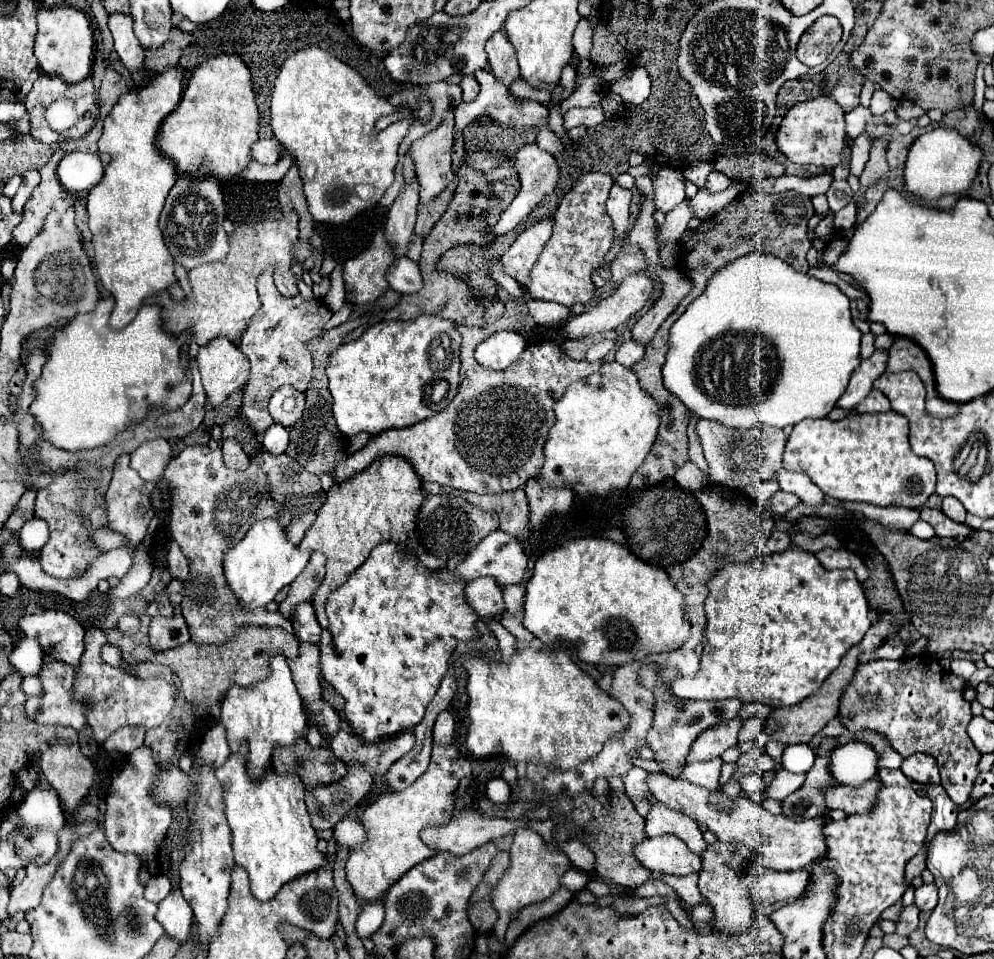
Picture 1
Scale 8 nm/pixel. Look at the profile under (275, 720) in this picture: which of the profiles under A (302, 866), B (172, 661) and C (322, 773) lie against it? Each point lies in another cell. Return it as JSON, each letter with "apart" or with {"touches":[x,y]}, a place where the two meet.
{"A":{"touches":[247,762]},"B":{"touches":[260,679]},"C":{"touches":[282,745]}}

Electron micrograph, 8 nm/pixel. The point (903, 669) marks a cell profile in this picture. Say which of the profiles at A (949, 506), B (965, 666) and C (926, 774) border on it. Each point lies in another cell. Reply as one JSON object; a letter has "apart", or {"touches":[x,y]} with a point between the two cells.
{"A":"apart","B":{"touches":[959,677]},"C":{"touches":[933,757]}}

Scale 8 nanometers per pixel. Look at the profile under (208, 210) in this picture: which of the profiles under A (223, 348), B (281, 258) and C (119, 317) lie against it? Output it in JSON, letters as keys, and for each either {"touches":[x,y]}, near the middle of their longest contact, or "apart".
{"A":"apart","B":{"touches":[213,261]},"C":{"touches":[159,226]}}

